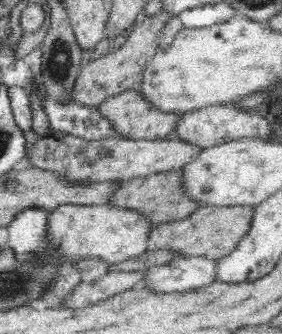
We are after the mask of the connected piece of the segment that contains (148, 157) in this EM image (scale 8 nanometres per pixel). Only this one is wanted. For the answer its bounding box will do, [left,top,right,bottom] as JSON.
[28,128,205,181]

